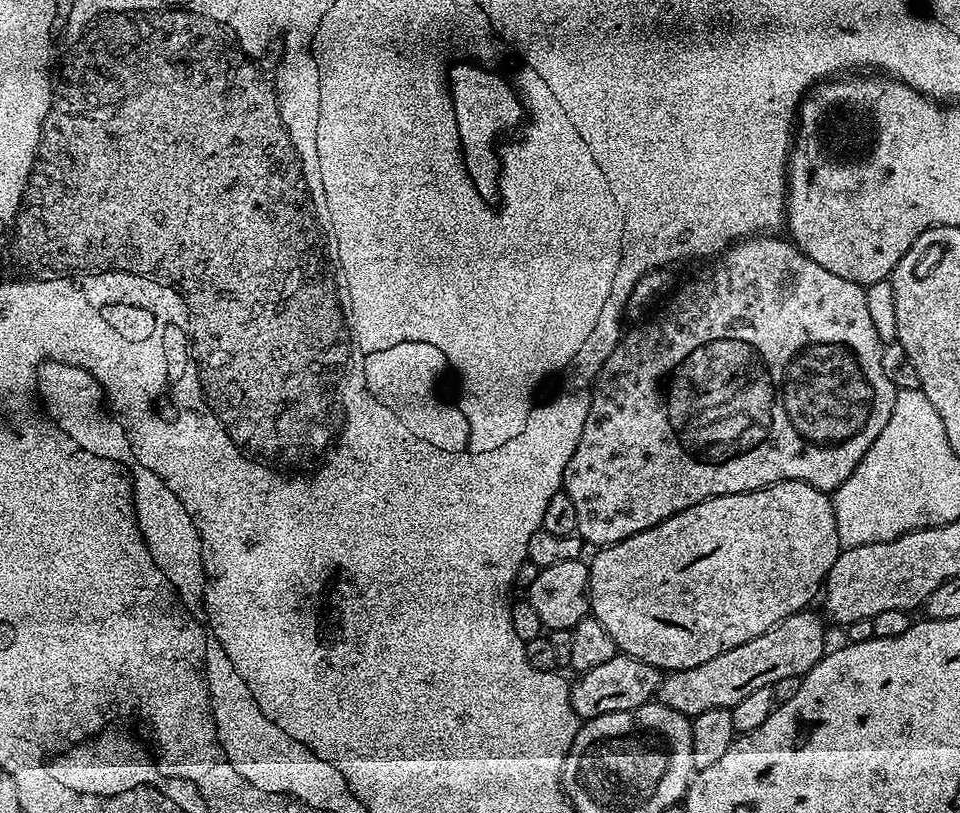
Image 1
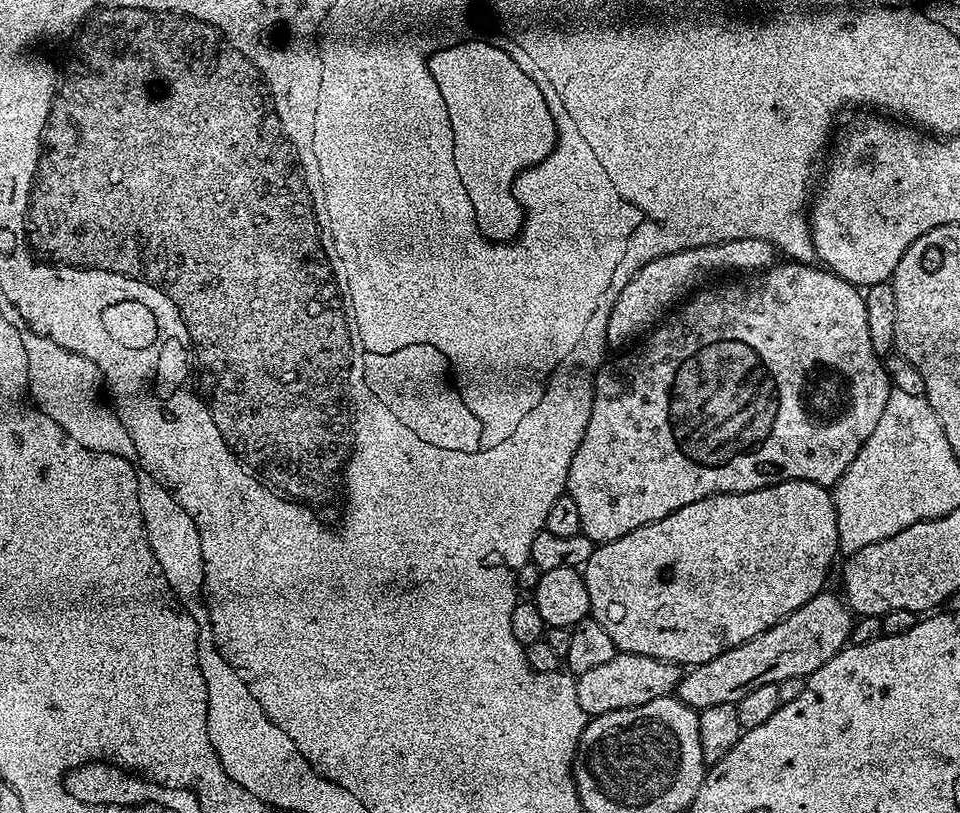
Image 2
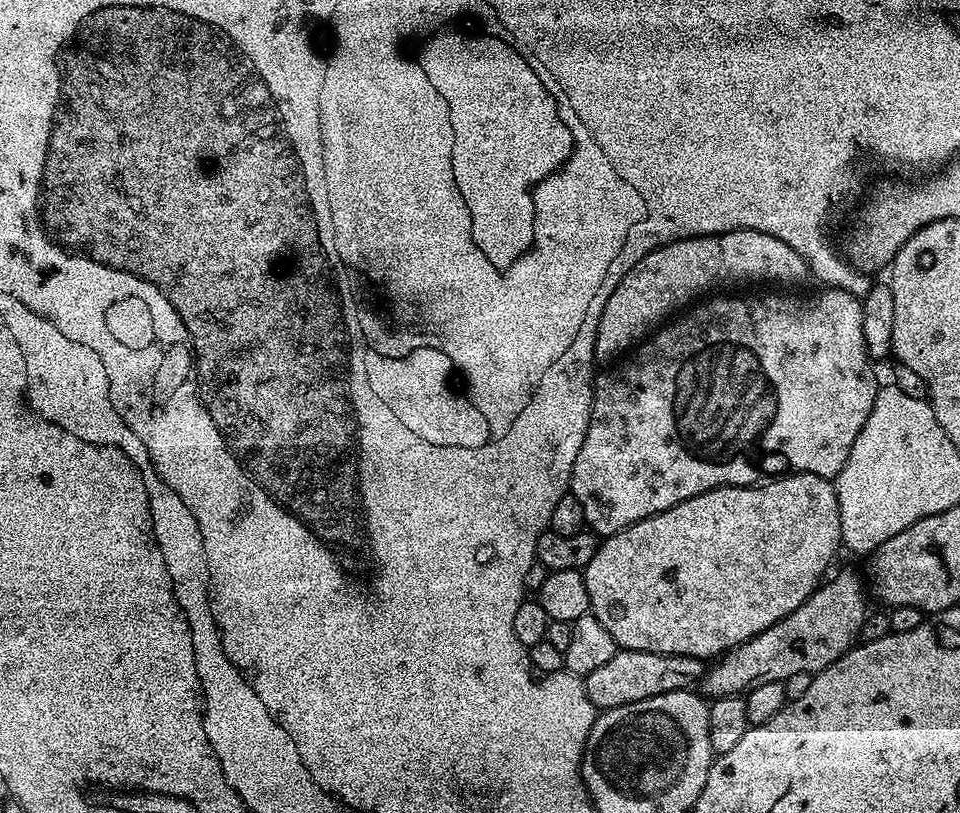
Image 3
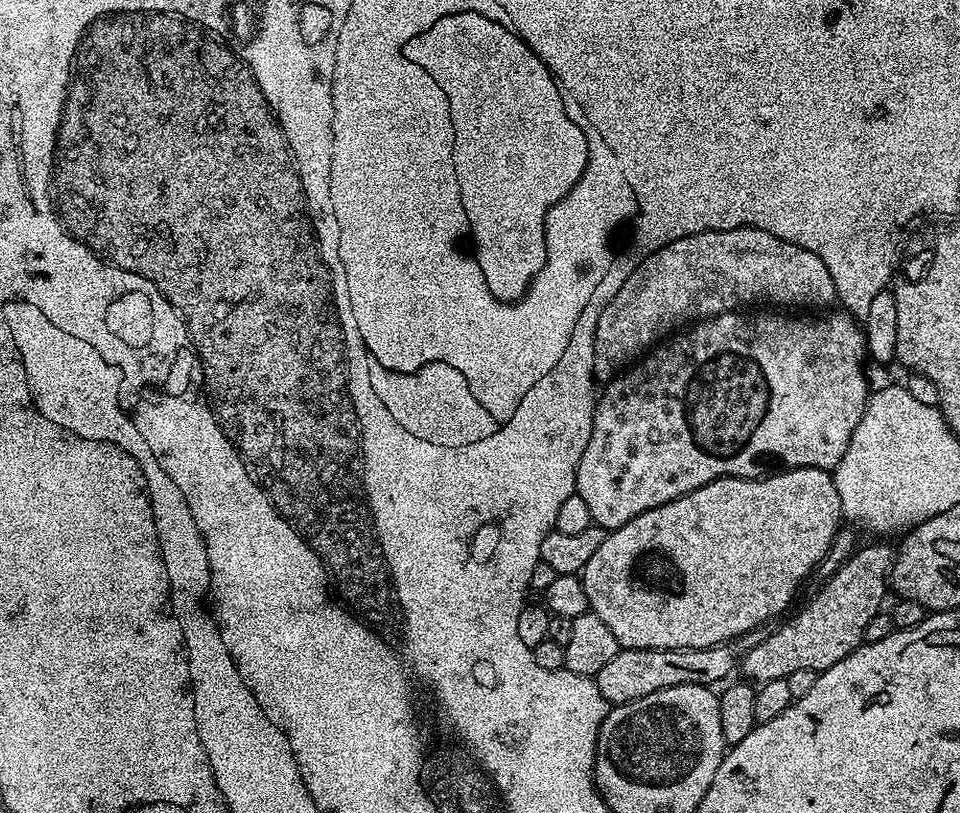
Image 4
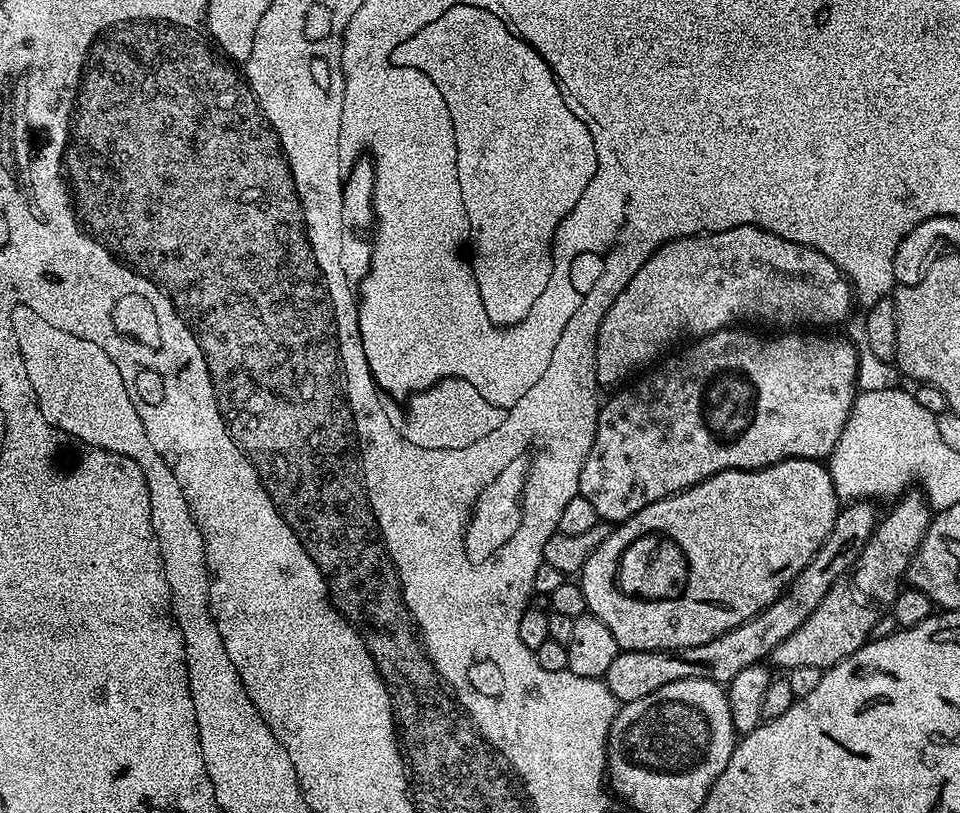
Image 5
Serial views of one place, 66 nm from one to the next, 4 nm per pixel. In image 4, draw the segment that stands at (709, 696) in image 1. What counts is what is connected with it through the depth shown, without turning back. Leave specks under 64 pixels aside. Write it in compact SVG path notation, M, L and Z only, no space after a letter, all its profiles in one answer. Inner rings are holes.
M888 542L876 543L880 544L857 547L856 553L823 581L820 593L801 612L793 611L781 628L765 635L744 653L738 668L749 676L745 676L749 681L761 685L771 680L787 680L794 670L814 670L819 674L865 643L868 627L879 614L884 595L889 595L894 559L893 545L891 548L884 544Z

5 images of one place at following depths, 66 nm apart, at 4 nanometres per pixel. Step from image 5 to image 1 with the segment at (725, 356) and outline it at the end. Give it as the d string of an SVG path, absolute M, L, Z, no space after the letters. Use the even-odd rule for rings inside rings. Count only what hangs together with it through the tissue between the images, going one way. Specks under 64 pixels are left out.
M753 234L729 243L719 255L705 263L708 265L697 276L690 277L665 302L664 308L658 309L649 320L634 325L629 332L627 329L617 343L612 345L612 353L608 355L606 362L600 366L600 373L596 375L595 380L592 382L592 397L590 398L590 410L586 414L586 426L582 426L582 438L578 438L578 446L574 446L574 454L570 454L570 462L566 462L564 483L562 485L564 493L574 502L574 511L576 511L578 517L576 535L584 541L585 545L592 546L592 544L596 544L597 549L606 548L609 544L622 542L642 530L650 530L654 526L658 526L658 522L662 522L666 518L670 518L674 514L678 514L703 500L709 500L715 496L725 496L726 494L753 492L783 480L806 482L823 492L835 493L836 489L842 486L842 482L846 482L846 478L850 478L850 474L854 474L854 466L858 466L858 462L862 462L862 458L866 454L866 450L870 450L874 438L878 438L878 434L882 434L882 426L886 426L886 422L890 422L890 414L894 410L898 390L892 385L890 378L886 378L886 374L882 371L882 341L878 338L878 330L874 330L874 322L870 318L870 309L866 306L865 285L855 284L846 278L838 278L838 274L830 274L830 270L818 266L818 262L814 262L805 252L801 252L792 243L791 239L785 238L783 235L781 235L782 237L776 235L780 234Z

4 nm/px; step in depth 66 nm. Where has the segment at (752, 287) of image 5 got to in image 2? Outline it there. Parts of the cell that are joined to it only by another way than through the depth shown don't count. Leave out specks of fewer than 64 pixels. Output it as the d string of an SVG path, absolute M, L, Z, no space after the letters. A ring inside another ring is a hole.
M738 238L721 244L678 250L674 254L666 254L662 258L646 262L646 266L639 268L630 278L630 282L622 286L618 302L614 302L614 310L610 311L610 322L606 324L609 345L627 345L641 334L647 333L697 287L695 284L699 280L706 279L711 272L728 272L731 268L737 268L743 274L748 274L753 270L763 270L773 263L772 255L774 249L767 240Z

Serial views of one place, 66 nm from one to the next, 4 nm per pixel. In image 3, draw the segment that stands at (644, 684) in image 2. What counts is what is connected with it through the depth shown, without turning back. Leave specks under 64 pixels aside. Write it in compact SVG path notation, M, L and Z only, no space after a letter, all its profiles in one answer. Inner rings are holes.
M626 648L617 650L610 662L598 666L598 670L583 677L583 681L592 705L603 710L630 706L630 702L642 702L646 698L658 698L658 694L691 689L703 681L705 671L705 661L699 656L663 656Z

